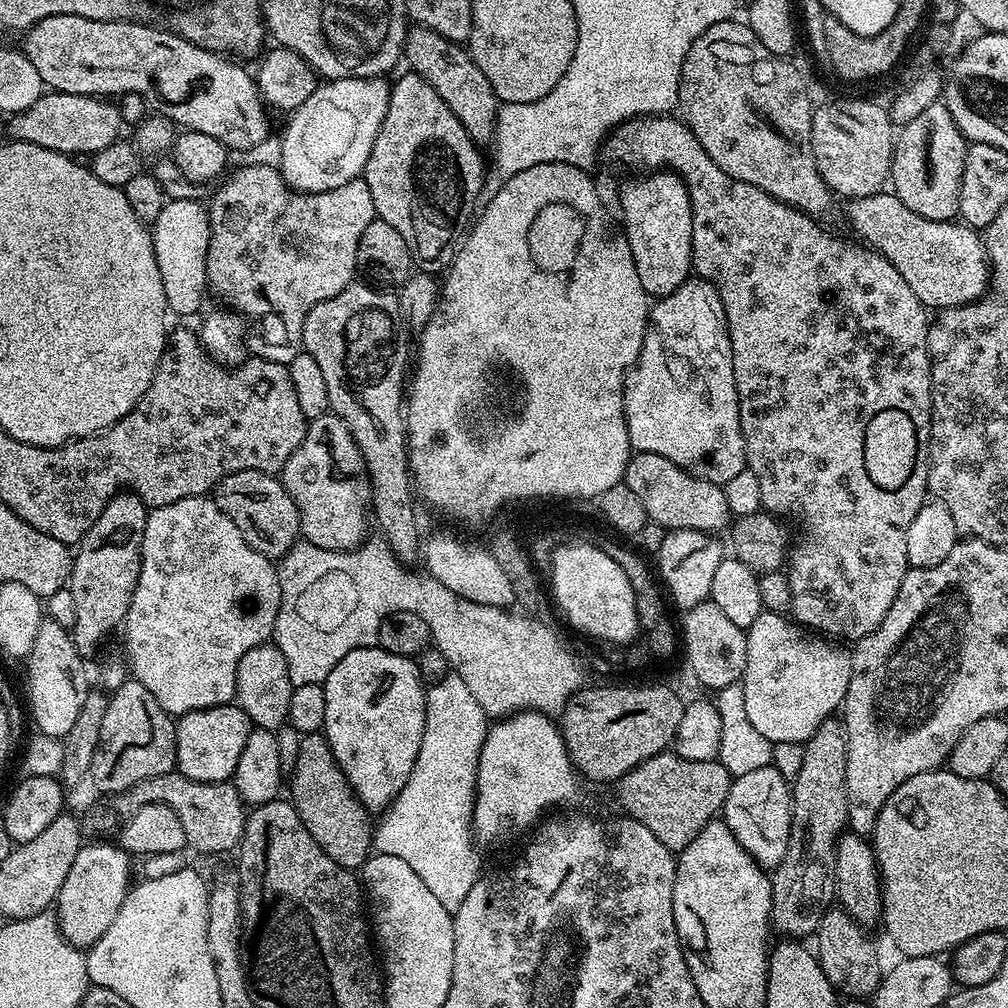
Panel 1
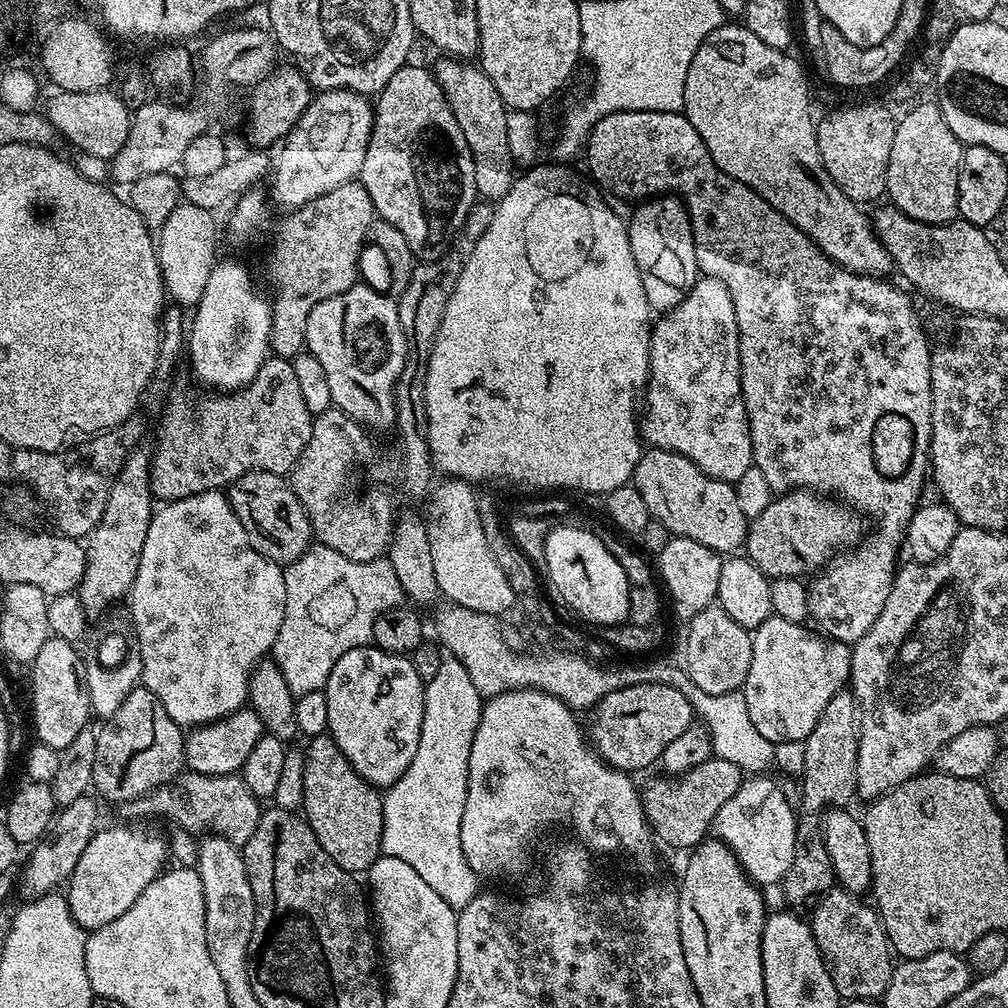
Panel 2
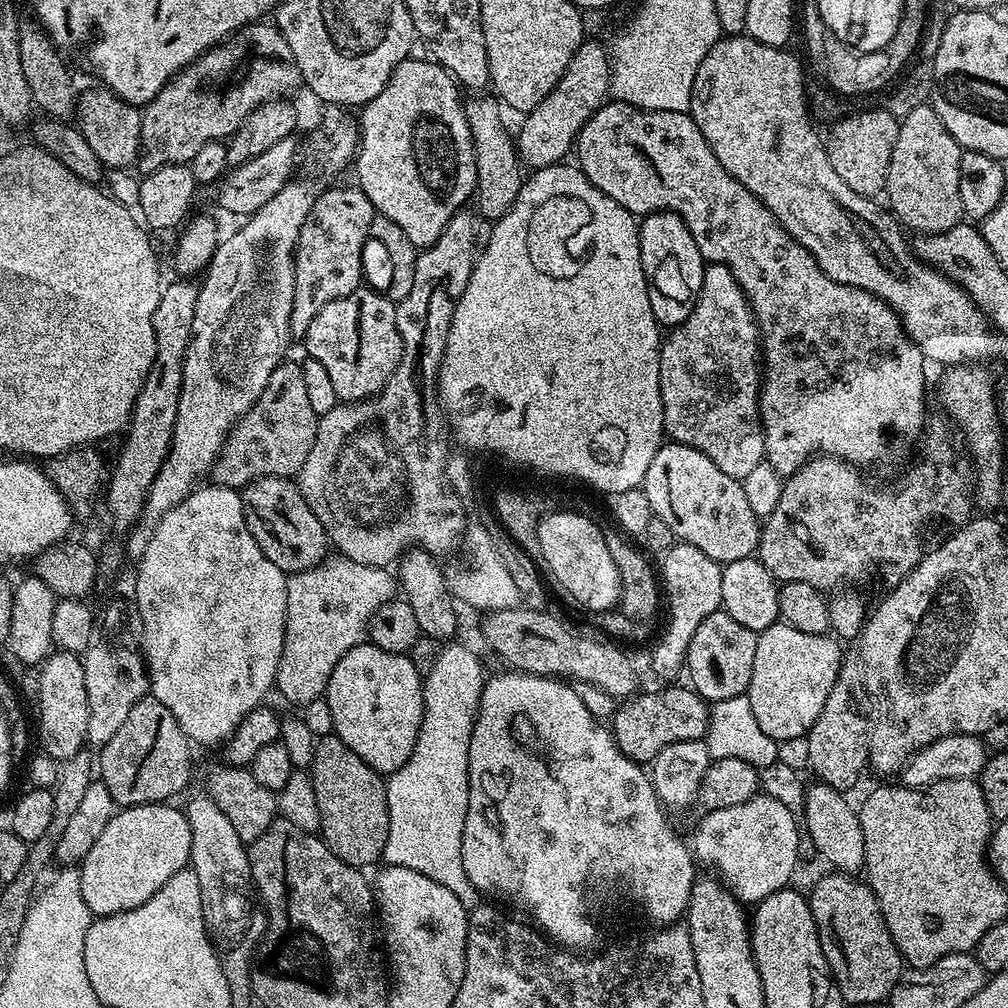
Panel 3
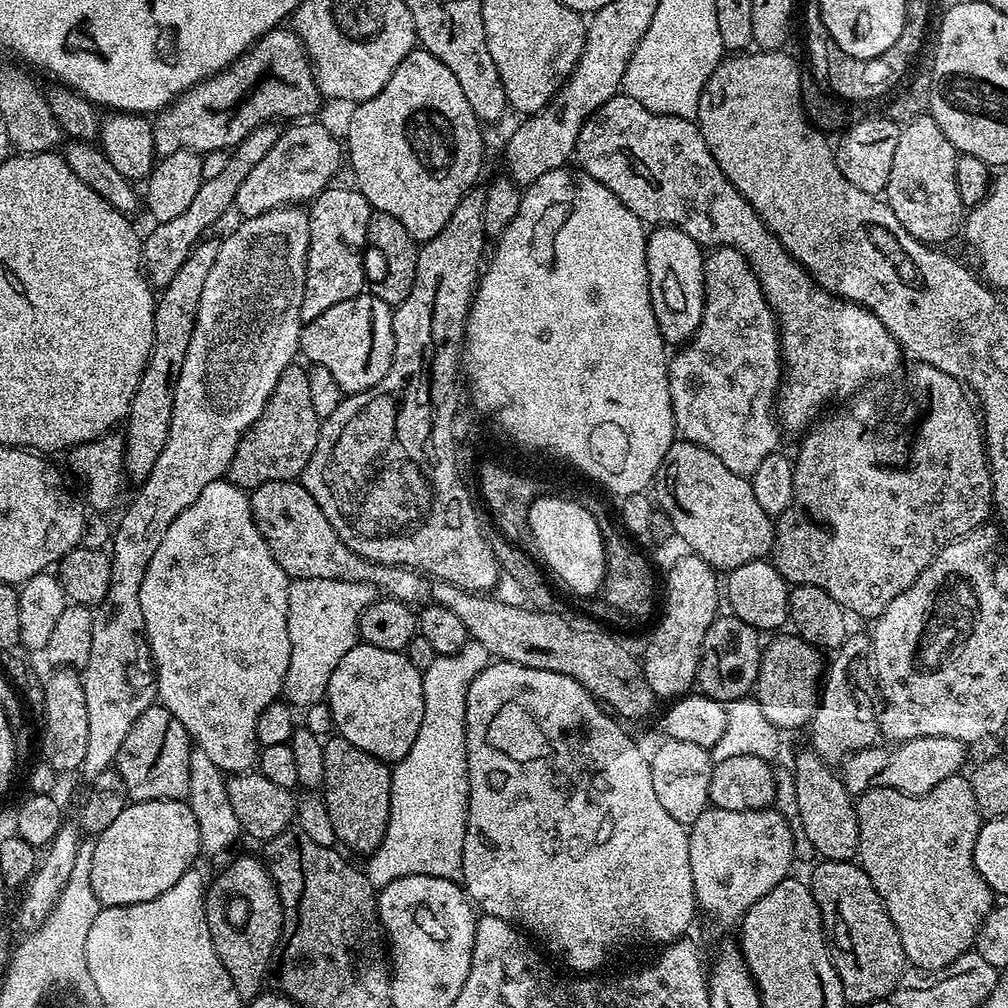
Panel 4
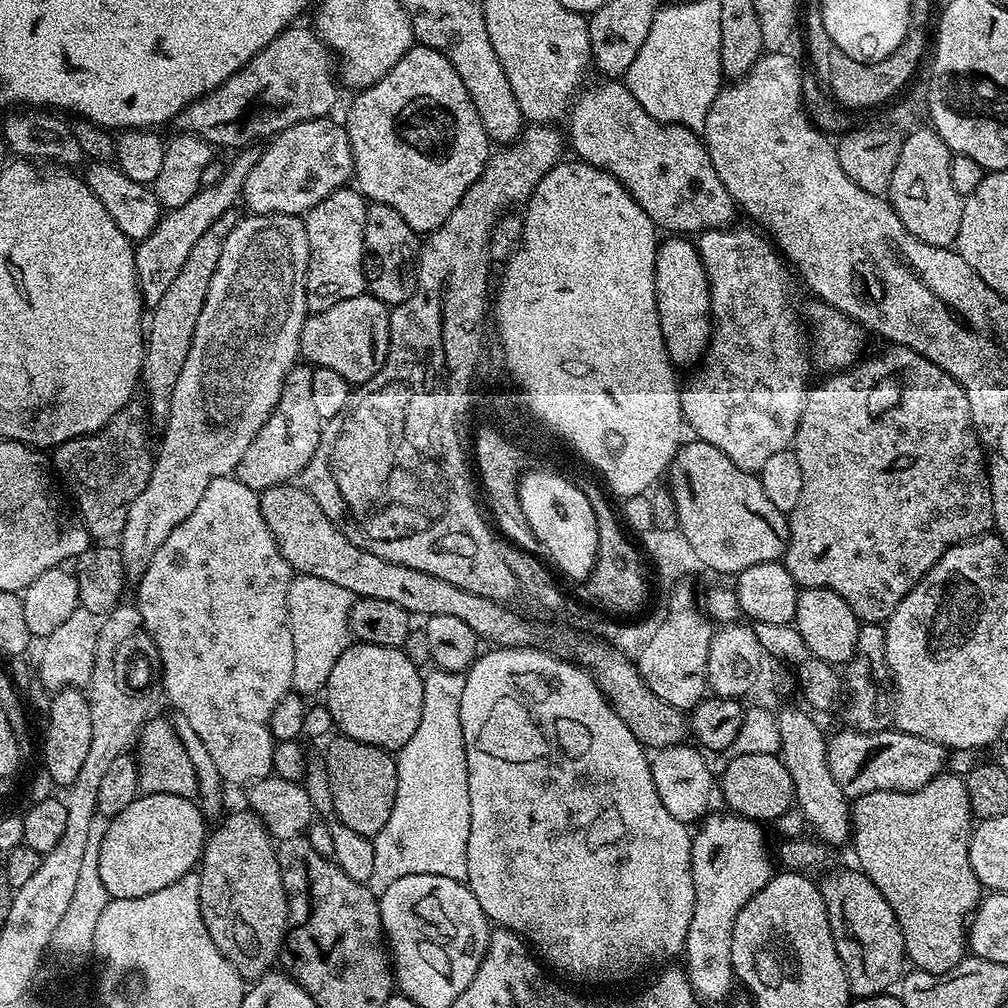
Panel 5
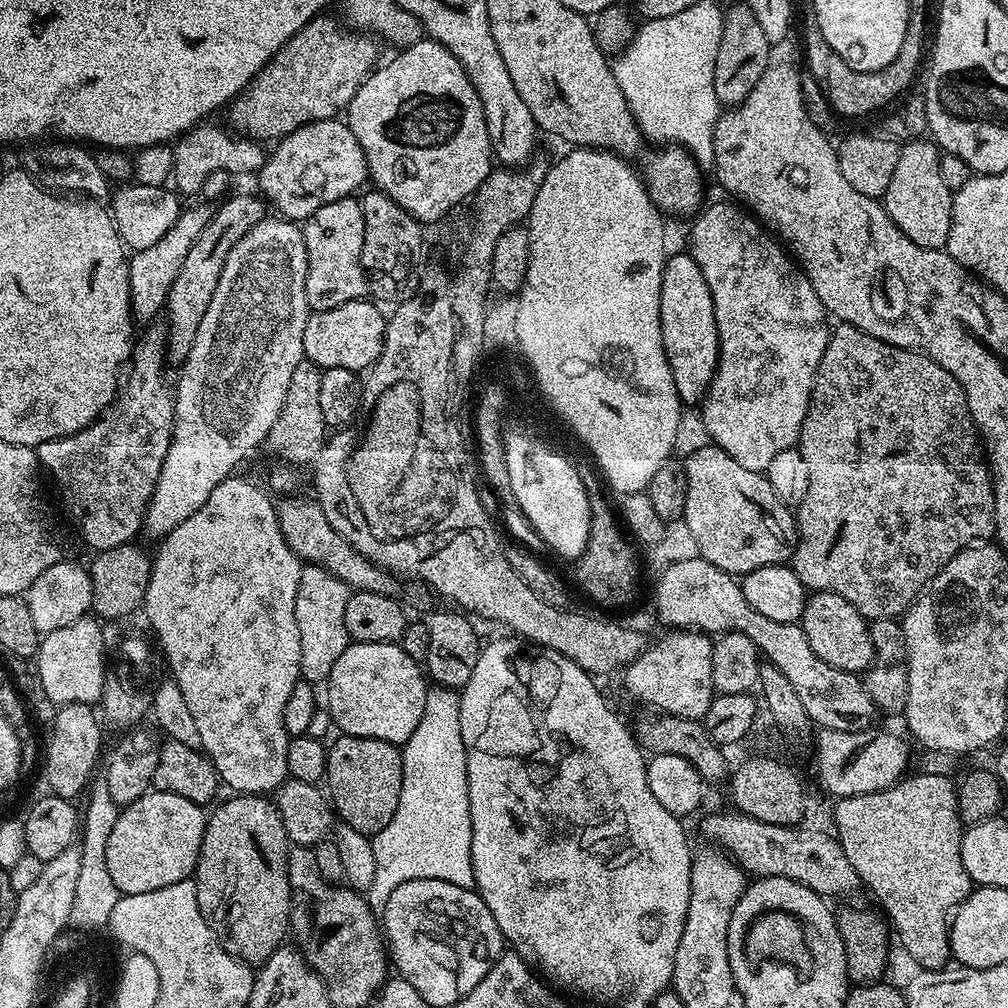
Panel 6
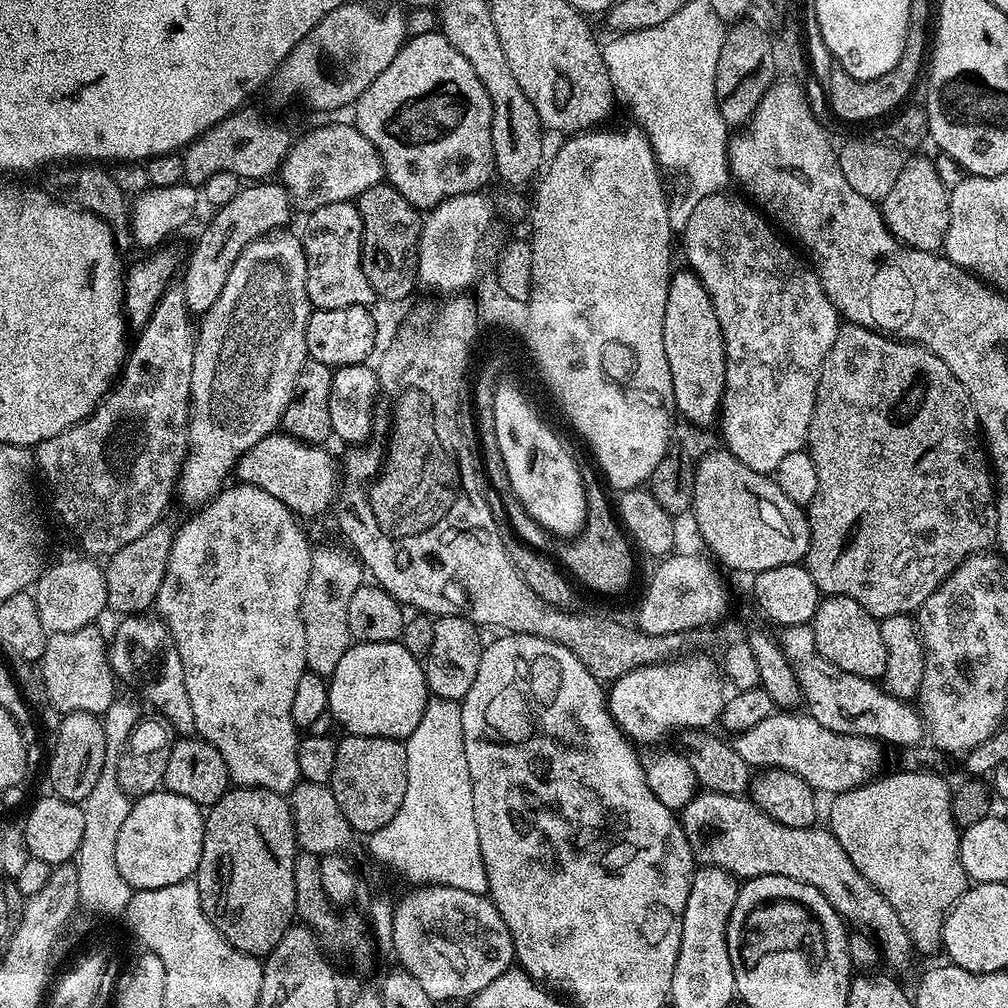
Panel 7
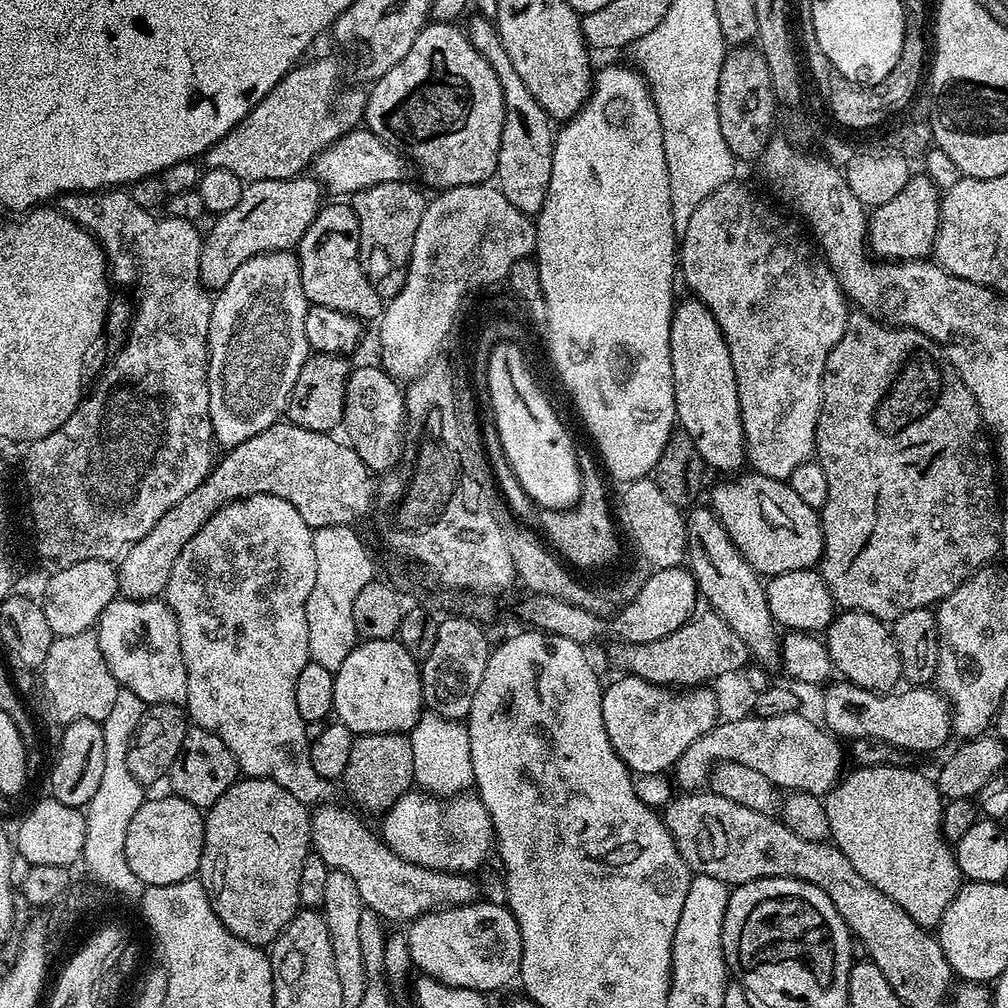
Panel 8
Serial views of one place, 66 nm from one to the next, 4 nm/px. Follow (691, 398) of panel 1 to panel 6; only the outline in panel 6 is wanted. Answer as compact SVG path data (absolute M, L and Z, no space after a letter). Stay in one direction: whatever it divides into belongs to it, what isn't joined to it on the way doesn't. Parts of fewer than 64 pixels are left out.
M728 203L732 204L712 204L709 208L701 207L695 213L696 221L693 222L692 233L688 236L687 251L694 258L694 262L698 262L698 266L702 270L702 278L706 278L706 286L710 286L710 294L714 298L714 318L718 326L718 342L720 343L720 357L716 363L712 386L702 401L704 428L708 431L707 439L716 447L726 450L726 454L730 454L730 458L734 458L734 462L738 462L738 466L746 466L746 470L767 473L770 462L773 461L776 454L782 454L782 450L787 448L797 447L802 422L806 418L808 403L812 397L812 383L816 380L816 371L828 345L830 316L825 312L818 294L814 292L810 278L799 263L789 255L785 245L753 213L745 210L739 203Z

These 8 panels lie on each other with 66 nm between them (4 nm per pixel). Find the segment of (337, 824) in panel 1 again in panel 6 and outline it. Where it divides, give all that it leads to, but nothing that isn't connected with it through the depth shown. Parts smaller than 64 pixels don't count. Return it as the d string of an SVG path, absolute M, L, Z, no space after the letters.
M343 734L337 737L326 748L326 788L335 815L362 835L369 838L377 836L383 828L390 826L390 818L394 818L394 810L398 810L398 798L402 798L403 751L397 745L374 738Z

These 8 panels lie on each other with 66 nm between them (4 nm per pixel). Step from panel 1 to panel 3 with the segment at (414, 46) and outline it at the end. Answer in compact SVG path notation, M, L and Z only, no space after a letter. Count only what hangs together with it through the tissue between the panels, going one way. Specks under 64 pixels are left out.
M480 94L478 98L465 103L467 124L474 142L476 192L474 198L478 202L481 214L490 222L495 222L513 205L518 190L524 181L524 172L520 167L519 157L511 133L504 128L501 103L490 94Z

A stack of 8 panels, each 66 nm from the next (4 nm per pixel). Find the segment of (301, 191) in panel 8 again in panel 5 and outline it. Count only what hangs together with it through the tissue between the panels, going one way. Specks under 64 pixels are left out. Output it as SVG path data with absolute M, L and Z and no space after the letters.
M235 211L224 214L195 242L194 248L186 257L177 278L163 295L162 300L151 309L150 323L146 328L146 351L142 369L142 388L148 391L147 411L153 421L167 421L170 414L170 398L174 382L178 382L178 374L182 374L182 365L186 363L186 354L190 354L190 342L194 338L194 326L198 326L198 314L202 314L202 306L206 302L206 294L210 290L210 278L214 278L214 270L218 270L218 258L222 258L222 246L238 223Z

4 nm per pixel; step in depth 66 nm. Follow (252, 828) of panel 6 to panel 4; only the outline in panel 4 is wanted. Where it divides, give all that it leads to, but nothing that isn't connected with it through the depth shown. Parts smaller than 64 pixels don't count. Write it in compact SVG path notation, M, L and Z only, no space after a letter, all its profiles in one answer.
M240 856L234 859L222 876L223 886L238 895L248 907L248 918L244 925L237 926L227 920L225 907L221 904L207 905L207 926L215 953L230 974L231 982L238 992L239 1000L246 1005L263 991L264 978L275 957L283 937L284 908L276 884L267 870L267 865L259 857Z

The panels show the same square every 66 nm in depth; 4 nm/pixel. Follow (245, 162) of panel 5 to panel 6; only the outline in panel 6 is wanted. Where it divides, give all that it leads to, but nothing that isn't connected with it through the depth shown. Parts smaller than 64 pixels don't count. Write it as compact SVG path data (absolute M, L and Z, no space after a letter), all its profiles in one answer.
M204 208L183 209L178 222L152 246L135 252L129 259L128 284L131 287L131 306L133 317L137 320L150 320L165 309L174 280L189 254L198 235L206 227L211 211Z

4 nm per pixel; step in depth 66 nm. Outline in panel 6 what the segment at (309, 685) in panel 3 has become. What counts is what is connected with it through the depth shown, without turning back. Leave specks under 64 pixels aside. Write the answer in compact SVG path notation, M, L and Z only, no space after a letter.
M305 563L300 570L298 594L294 602L294 618L298 622L298 638L302 638L302 658L300 675L307 683L316 686L327 681L334 662L342 658L342 650L350 643L346 622L346 602L350 595L350 586L340 580L333 572L319 564Z

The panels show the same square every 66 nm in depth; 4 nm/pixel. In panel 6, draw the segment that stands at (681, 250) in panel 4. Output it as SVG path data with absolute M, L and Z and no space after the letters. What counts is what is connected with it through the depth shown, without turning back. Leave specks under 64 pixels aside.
M691 254L669 255L662 274L662 298L660 299L660 325L662 346L670 362L670 374L674 374L674 386L685 405L699 405L712 386L716 363L720 357L718 326L714 318L714 298L698 262Z

